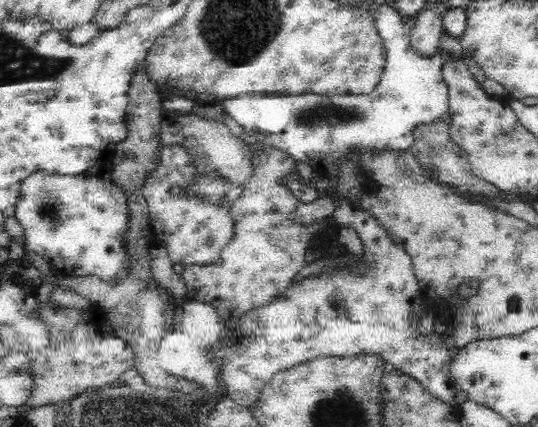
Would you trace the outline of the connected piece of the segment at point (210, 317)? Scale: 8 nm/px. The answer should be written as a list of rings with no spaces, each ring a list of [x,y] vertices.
[[[185,299],[181,305],[175,306],[174,309],[175,315],[172,323],[172,331],[166,333],[160,341],[158,354],[160,365],[171,375],[197,382],[201,388],[204,388],[204,392],[214,394],[214,392],[218,390],[218,363],[216,363],[216,361],[210,361],[210,359],[206,357],[206,350],[208,350],[212,344],[226,342],[227,331],[225,330],[223,320],[218,317],[218,313],[216,313],[216,309],[214,309],[212,305],[196,300]]]

